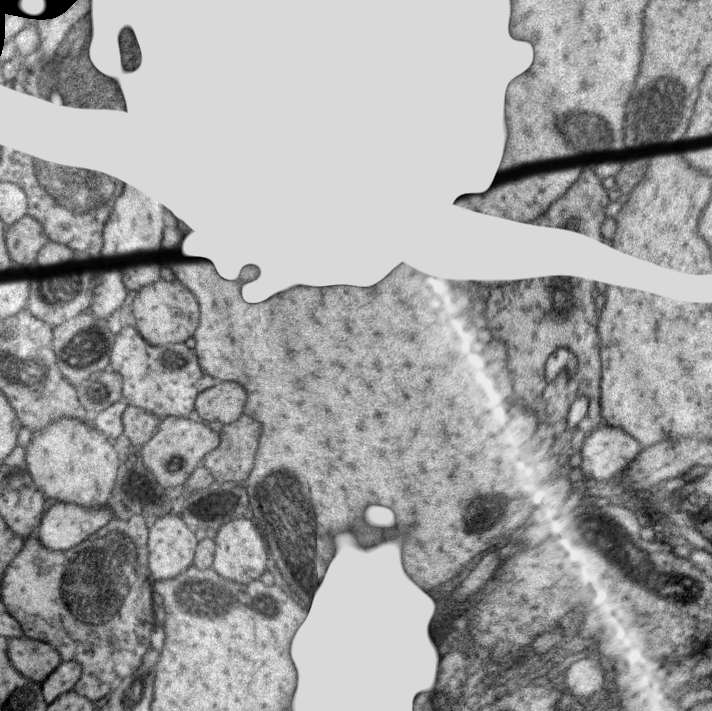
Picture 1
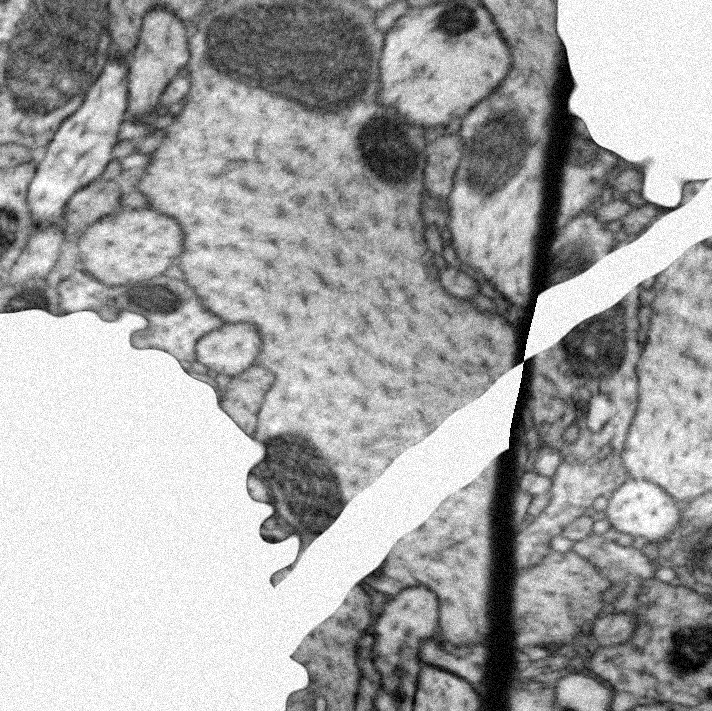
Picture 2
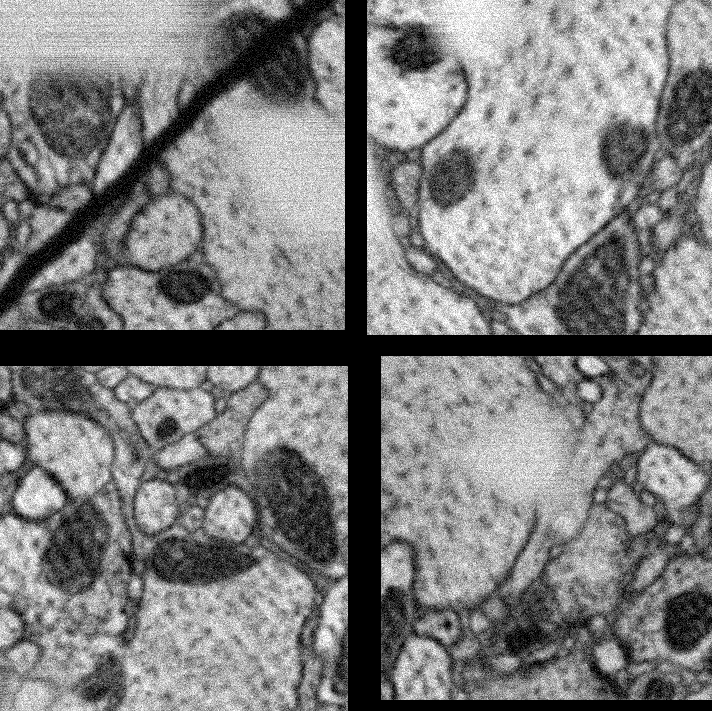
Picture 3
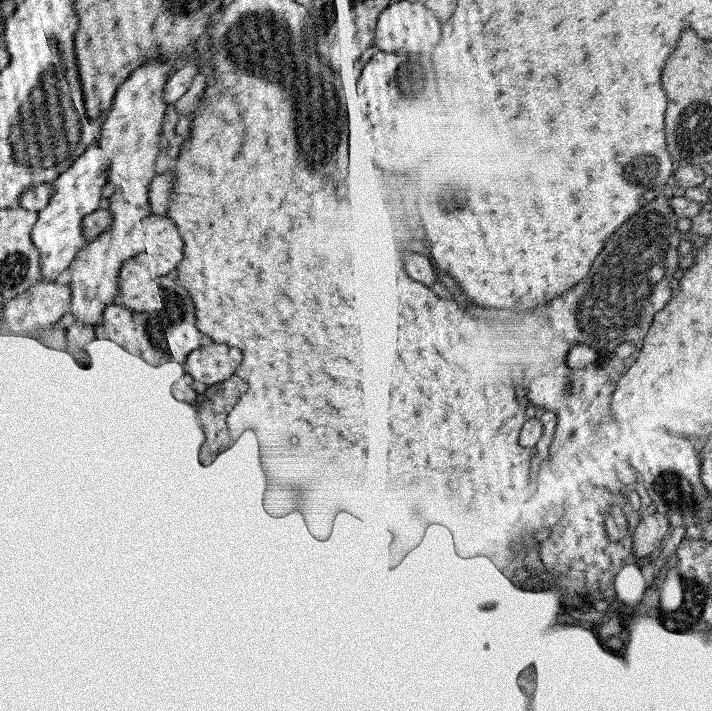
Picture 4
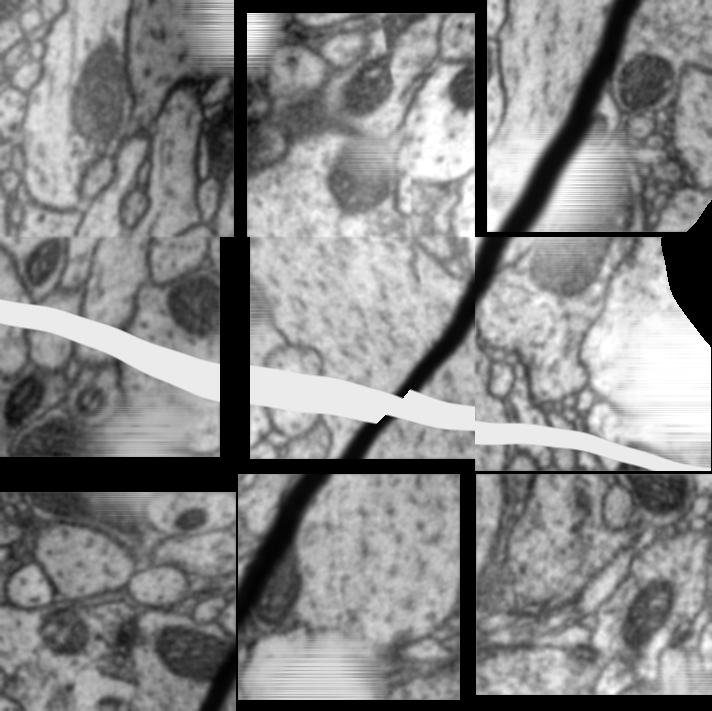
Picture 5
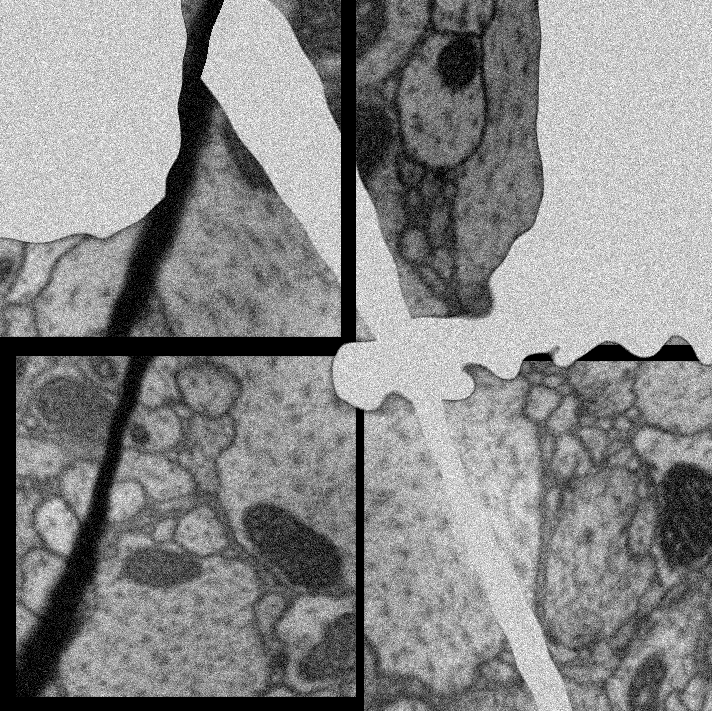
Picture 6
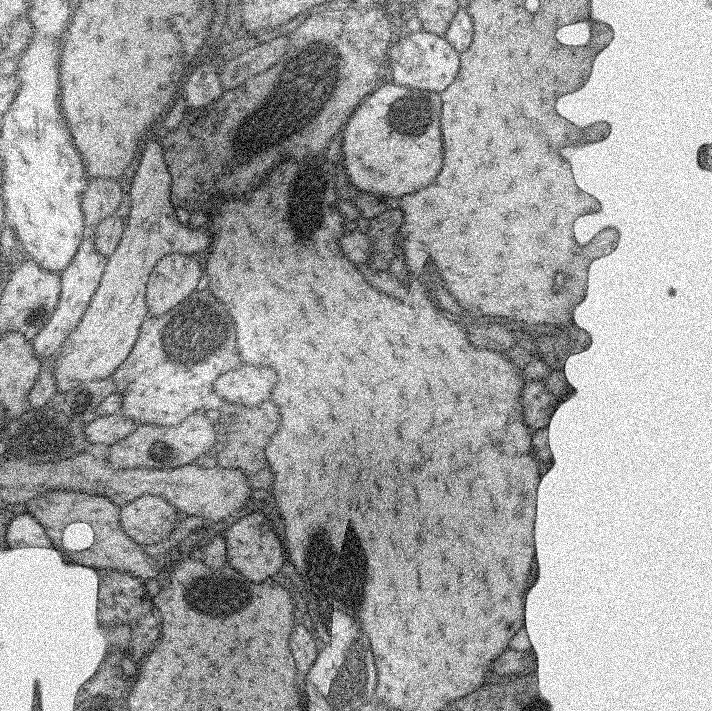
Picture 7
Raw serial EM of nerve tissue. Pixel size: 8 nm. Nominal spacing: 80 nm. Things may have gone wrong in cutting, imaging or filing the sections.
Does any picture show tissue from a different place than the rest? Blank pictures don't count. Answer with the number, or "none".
none

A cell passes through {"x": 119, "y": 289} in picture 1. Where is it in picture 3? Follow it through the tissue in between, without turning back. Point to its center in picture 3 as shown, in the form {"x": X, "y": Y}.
{"x": 74, "y": 261}

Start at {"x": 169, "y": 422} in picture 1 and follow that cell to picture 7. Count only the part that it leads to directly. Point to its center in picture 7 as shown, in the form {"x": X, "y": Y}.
{"x": 160, "y": 447}

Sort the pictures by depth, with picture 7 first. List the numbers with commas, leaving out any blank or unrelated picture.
7, 6, 5, 4, 3, 2, 1

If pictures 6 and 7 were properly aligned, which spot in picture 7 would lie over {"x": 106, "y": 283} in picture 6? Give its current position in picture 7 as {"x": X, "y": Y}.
{"x": 128, "y": 311}

